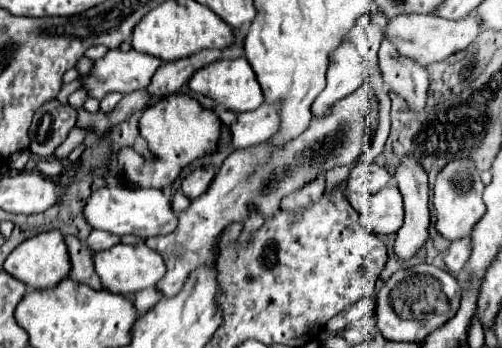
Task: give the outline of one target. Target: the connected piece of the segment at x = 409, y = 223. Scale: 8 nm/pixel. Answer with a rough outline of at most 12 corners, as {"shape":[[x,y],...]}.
{"shape":[[406,157],[396,169],[404,225],[394,255],[412,259],[428,241],[428,177]]}

